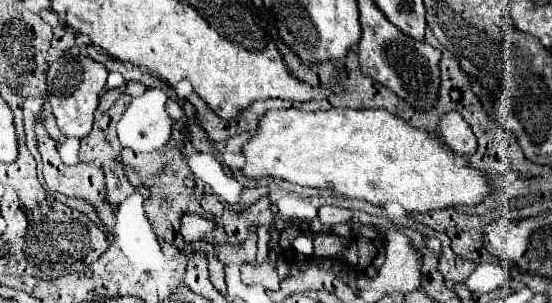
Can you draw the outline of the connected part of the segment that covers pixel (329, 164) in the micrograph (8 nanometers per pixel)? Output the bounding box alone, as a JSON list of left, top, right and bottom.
[242,109,490,213]

